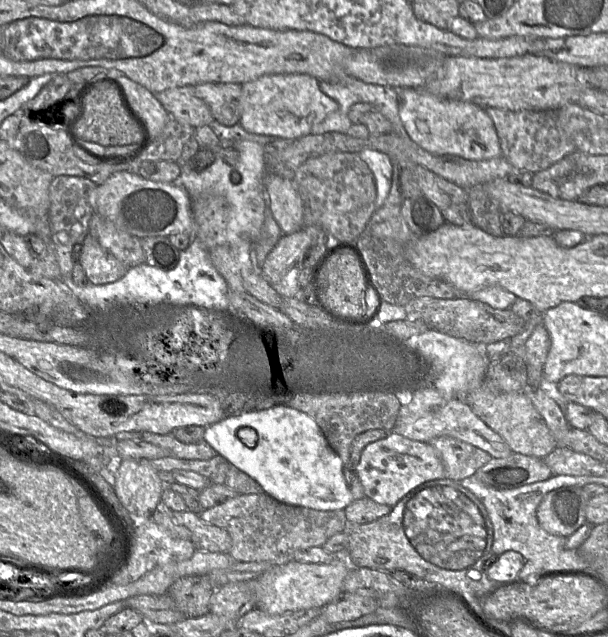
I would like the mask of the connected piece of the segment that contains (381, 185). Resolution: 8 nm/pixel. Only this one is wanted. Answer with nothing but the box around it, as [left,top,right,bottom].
[359,149,393,210]

